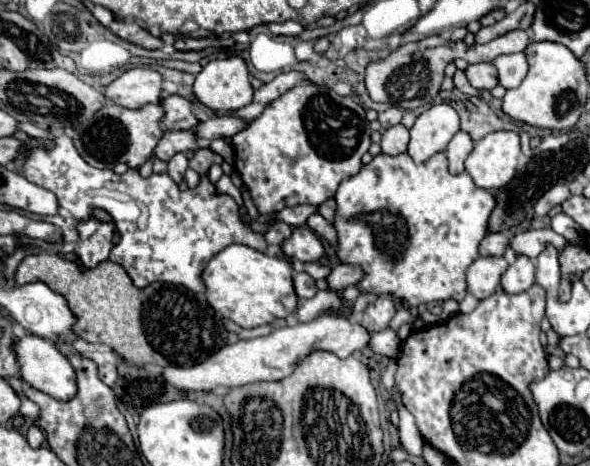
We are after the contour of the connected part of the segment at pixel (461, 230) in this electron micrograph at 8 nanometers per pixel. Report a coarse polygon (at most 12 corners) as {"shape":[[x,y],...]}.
{"shape":[[445,153],[375,155],[333,227],[361,293],[461,301],[497,205]]}

